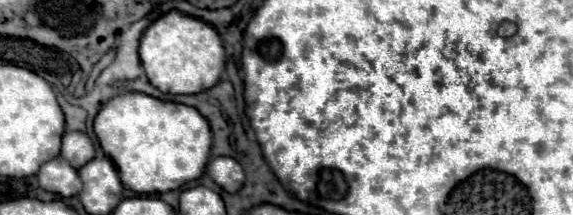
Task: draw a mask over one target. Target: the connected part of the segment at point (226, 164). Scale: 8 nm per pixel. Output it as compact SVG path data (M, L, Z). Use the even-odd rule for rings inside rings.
M214 157L210 159L206 173L210 175L210 179L222 187L228 193L236 193L242 185L244 185L244 171L240 167L238 161L230 159L230 157Z

